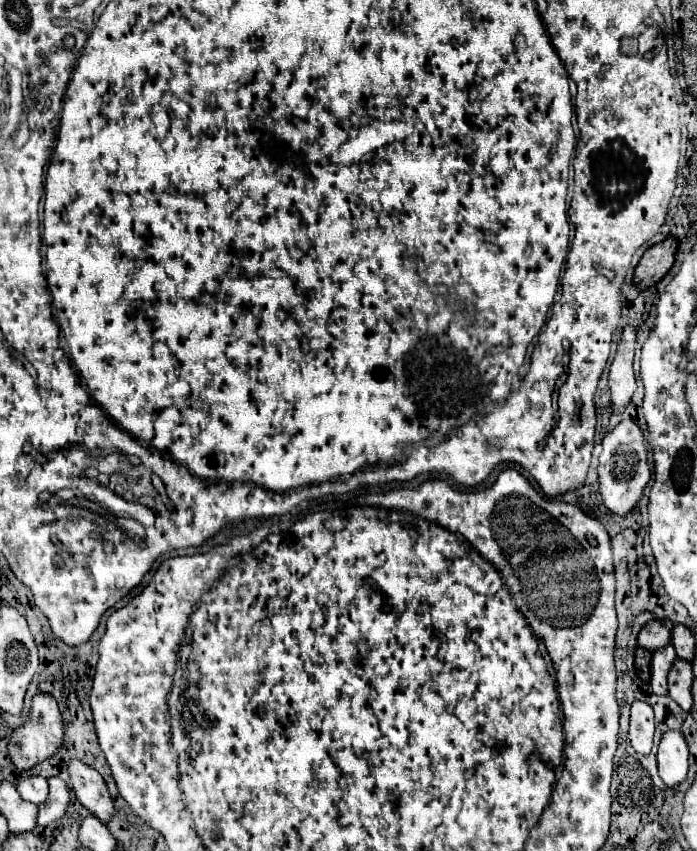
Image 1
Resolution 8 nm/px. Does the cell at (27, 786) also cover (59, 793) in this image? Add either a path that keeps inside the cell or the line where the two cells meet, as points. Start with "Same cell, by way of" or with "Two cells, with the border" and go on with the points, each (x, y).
Two cells, with the border (37, 806), (40, 803), (46, 802), (46, 799), (48, 798), (49, 785), (47, 782), (47, 778)

